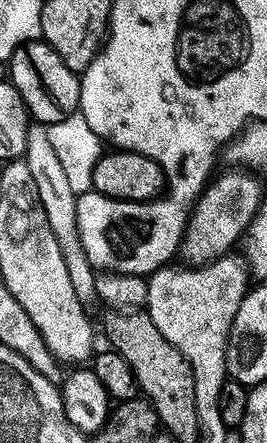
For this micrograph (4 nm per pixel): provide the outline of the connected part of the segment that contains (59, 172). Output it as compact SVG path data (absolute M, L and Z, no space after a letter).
M33 122L29 128L26 138L26 154L23 159L29 166L32 177L36 180L37 192L41 197L42 206L45 208L46 218L49 220L50 230L60 247L61 258L65 261L66 269L69 271L69 280L73 285L74 294L81 302L83 308L92 309L93 304L98 303L96 294L96 271L88 261L84 247L81 246L80 234L77 230L76 204L78 193L75 193L69 185L69 178L50 145L48 127L38 122Z

